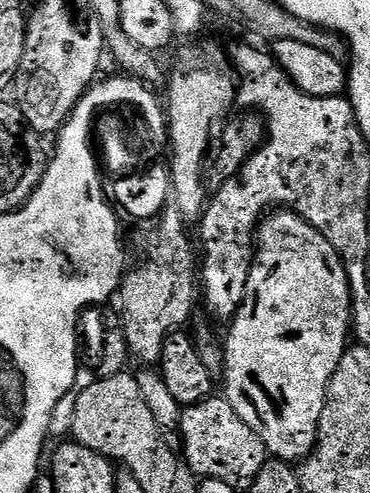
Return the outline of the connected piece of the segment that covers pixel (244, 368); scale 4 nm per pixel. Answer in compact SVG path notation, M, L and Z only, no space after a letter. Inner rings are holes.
M278 209L267 214L263 218L256 236L254 263L250 267L248 285L244 289L244 301L229 327L230 332L226 335L226 351L224 347L224 380L226 379L224 398L232 405L236 417L240 417L240 421L244 421L244 425L248 425L248 429L252 429L252 433L256 433L256 437L260 437L260 441L273 458L284 459L291 465L305 460L306 456L311 455L314 448L318 446L318 422L324 413L328 385L332 381L332 373L336 373L336 365L340 365L340 357L344 357L348 340L352 335L352 304L348 273L344 269L340 253L336 253L336 249L332 249L328 237L324 237L312 224L304 221L292 211Z

